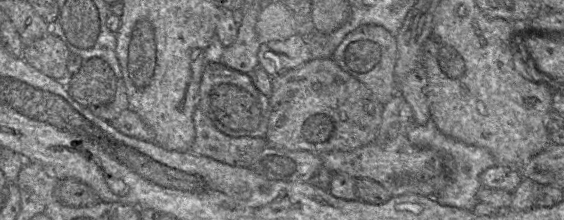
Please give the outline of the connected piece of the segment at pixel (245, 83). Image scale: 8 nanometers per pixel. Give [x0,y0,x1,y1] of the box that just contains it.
[198,63,269,138]

